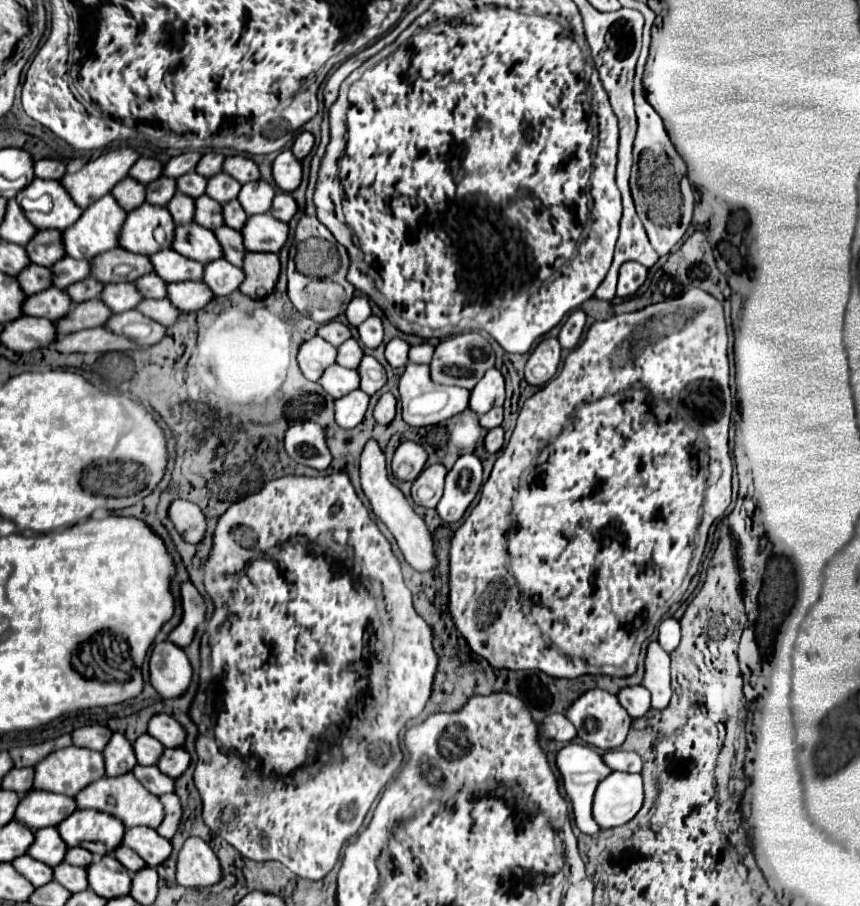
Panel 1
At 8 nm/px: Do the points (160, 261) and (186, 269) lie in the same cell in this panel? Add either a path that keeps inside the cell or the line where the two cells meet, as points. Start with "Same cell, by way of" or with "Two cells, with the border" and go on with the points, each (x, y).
Same cell, by way of (179, 271)

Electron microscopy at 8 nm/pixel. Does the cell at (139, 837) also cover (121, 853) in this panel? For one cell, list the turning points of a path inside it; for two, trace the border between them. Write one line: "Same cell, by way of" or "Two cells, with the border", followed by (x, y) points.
Two cells, with the border (123, 845), (129, 846), (130, 848), (132, 848), (132, 850), (135, 850), (139, 855), (141, 855), (143, 859), (145, 859), (145, 861), (149, 865)

